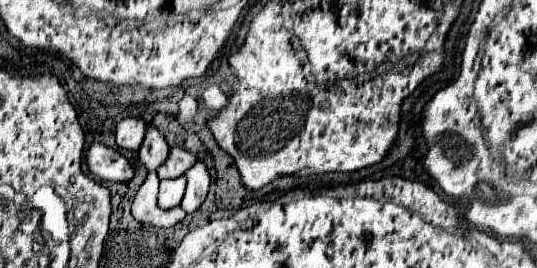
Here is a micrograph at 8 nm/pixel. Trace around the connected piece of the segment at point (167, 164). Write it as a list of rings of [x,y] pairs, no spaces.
[[[174,146],[174,148],[170,148],[168,158],[156,170],[156,174],[158,174],[158,178],[178,178],[184,174],[186,166],[192,166],[192,162],[196,162],[194,154],[190,154],[188,150],[180,148],[180,146]]]

